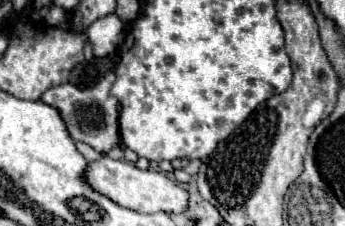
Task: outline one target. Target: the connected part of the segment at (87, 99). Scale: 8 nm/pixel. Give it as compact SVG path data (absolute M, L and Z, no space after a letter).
M108 72L92 88L80 90L72 84L62 84L62 86L46 90L42 94L42 102L60 110L60 114L66 122L66 128L68 128L74 142L90 144L98 152L106 154L112 146L116 146L120 142L120 136L118 136L118 100L110 94L110 88L112 88L114 80L116 80L114 72Z

